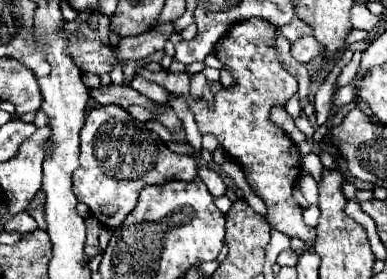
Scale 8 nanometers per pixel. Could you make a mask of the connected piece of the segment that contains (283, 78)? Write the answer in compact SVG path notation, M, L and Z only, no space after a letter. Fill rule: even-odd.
M245 21L243 25L235 25L235 29L227 33L227 37L221 37L221 41L217 41L215 55L233 75L235 85L229 89L221 89L215 95L213 107L207 107L205 99L195 101L189 95L189 77L181 77L165 69L153 73L145 67L139 67L137 75L165 87L173 95L183 95L195 115L199 131L203 135L213 133L217 141L225 147L227 155L231 155L231 159L245 169L249 183L267 205L269 223L289 237L299 237L305 243L303 249L313 251L317 237L315 229L303 223L301 207L293 199L293 187L301 173L301 155L295 143L275 123L269 121L271 107L275 103L287 103L289 97L297 91L295 77L289 75L277 61L277 53L273 47L275 31L277 29L267 25L267 21Z

